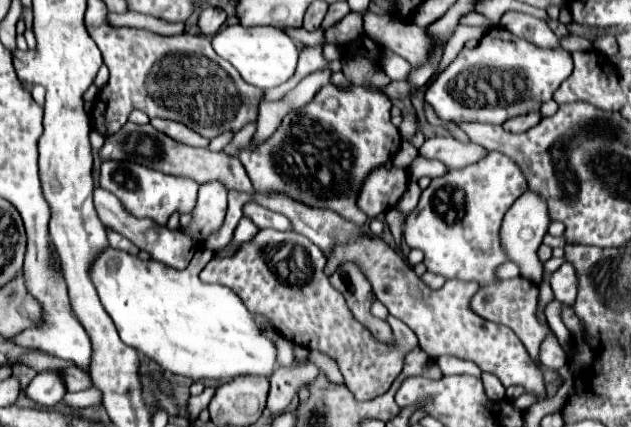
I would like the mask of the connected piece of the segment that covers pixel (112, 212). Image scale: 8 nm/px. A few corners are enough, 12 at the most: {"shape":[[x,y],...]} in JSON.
{"shape":[[97,187],[95,209],[105,227],[151,259],[185,269],[195,243],[177,229],[133,217]]}

